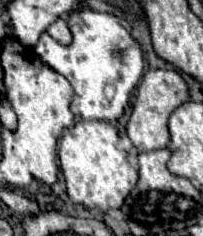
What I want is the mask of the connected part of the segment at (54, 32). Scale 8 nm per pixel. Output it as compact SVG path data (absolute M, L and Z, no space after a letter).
M58 18L56 22L52 22L46 32L48 32L56 42L60 42L62 46L70 46L70 44L72 44L72 32L68 30L68 26L66 26L66 22L64 22L62 18Z

